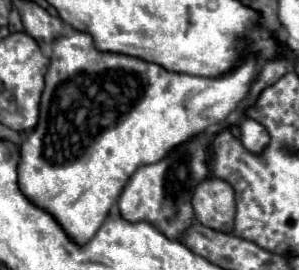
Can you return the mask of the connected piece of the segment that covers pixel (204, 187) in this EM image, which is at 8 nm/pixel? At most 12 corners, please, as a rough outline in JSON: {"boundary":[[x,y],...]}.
{"boundary":[[205,177],[191,199],[195,219],[233,231],[235,191]]}

